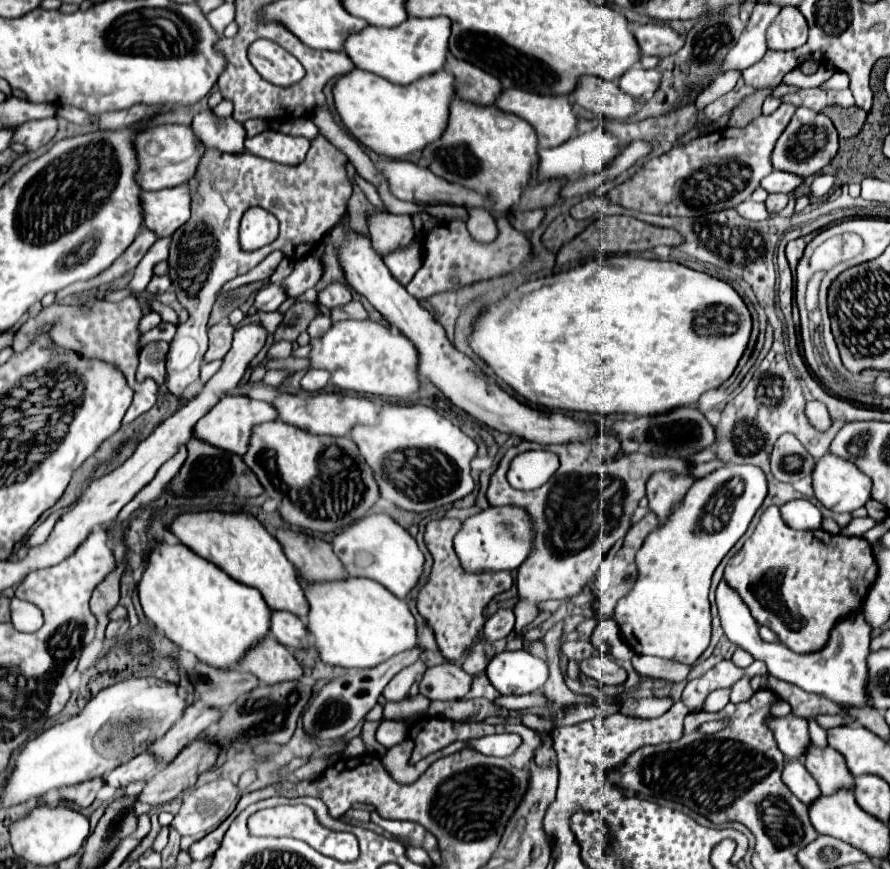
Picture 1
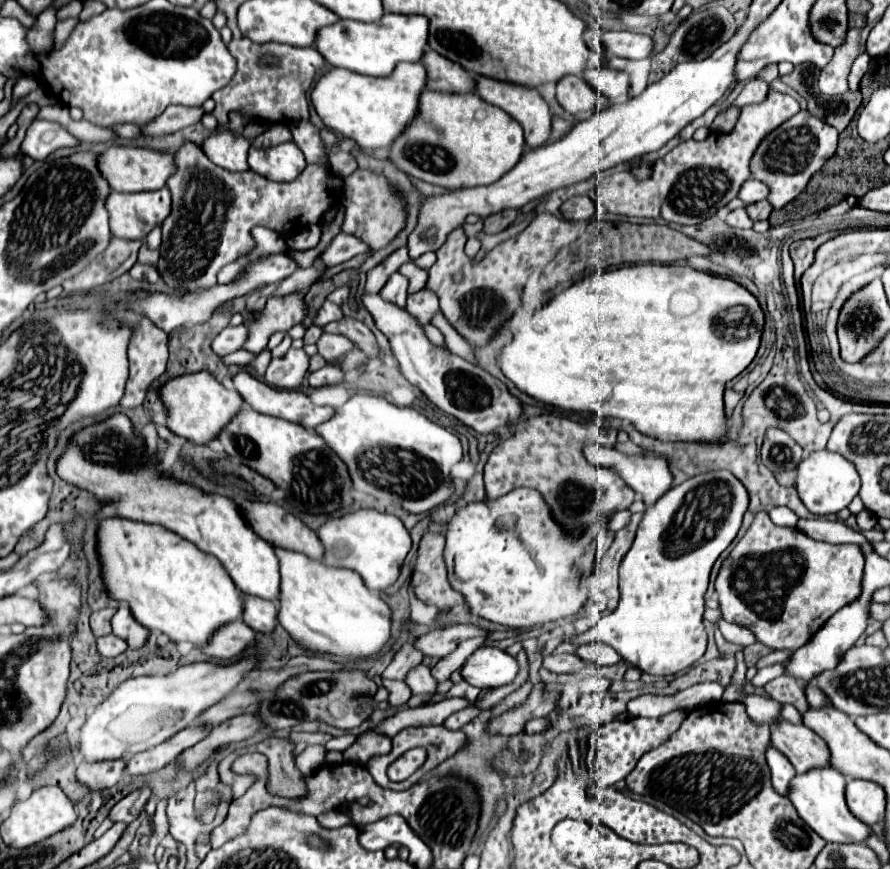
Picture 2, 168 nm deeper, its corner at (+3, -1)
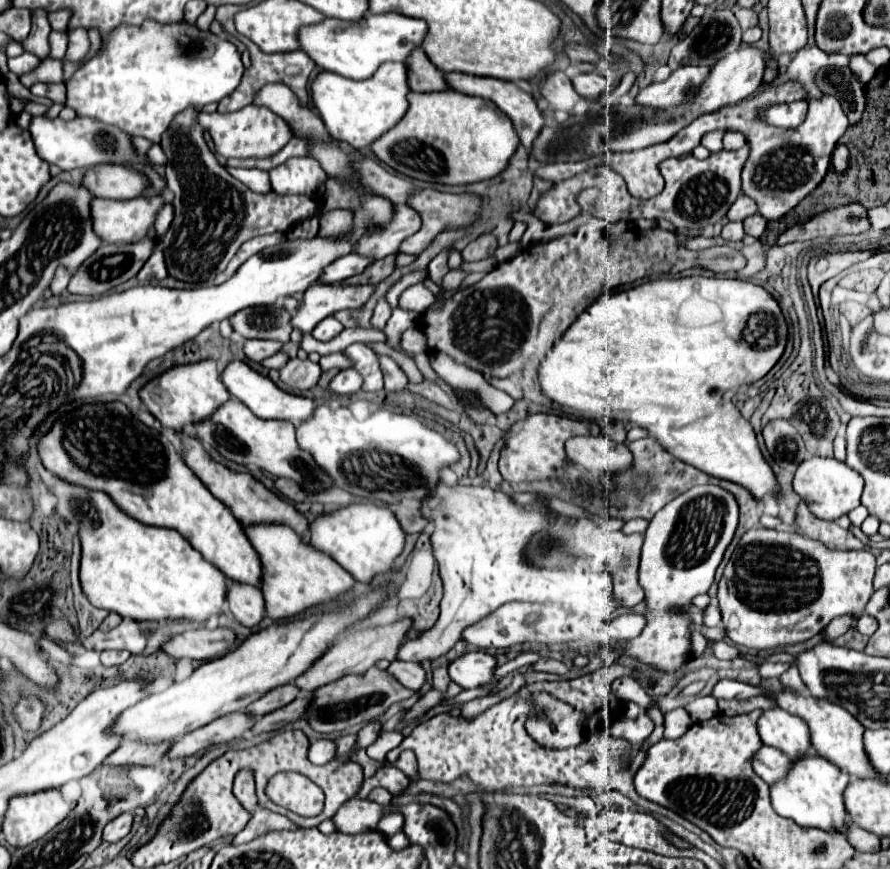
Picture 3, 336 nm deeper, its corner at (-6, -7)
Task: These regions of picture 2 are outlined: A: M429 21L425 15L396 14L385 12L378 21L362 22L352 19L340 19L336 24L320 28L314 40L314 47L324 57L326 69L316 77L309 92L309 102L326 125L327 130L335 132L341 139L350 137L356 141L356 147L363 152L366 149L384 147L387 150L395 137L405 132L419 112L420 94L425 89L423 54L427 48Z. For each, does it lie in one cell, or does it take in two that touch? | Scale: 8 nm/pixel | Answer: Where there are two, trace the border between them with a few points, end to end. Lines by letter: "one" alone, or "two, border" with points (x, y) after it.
A: two, border (420, 62), (400, 61), (390, 73), (383, 76), (362, 74), (335, 66), (328, 67)

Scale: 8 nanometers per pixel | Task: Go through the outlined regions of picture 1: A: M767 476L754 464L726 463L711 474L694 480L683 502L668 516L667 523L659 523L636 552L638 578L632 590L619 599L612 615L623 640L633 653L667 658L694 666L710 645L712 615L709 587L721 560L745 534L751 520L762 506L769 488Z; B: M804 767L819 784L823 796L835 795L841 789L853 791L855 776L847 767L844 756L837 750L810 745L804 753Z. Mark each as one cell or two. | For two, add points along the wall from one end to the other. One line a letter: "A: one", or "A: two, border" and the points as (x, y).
A: one
B: one

